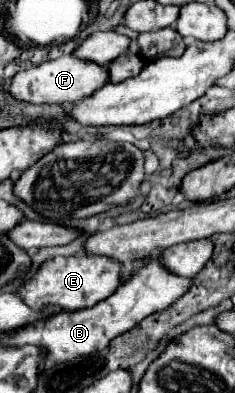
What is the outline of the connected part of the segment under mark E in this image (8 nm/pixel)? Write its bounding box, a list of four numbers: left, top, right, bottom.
[18,256,122,310]

